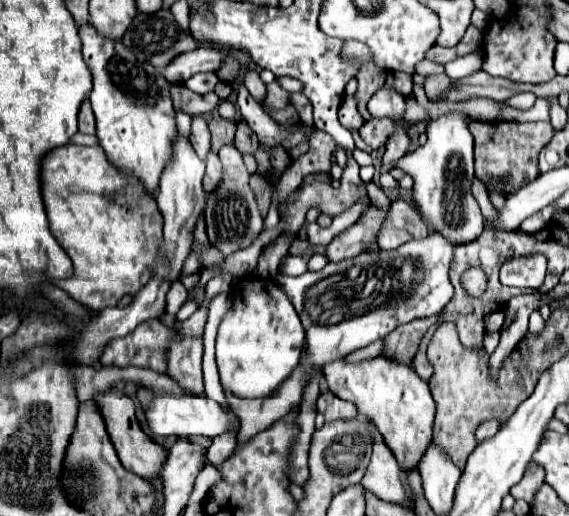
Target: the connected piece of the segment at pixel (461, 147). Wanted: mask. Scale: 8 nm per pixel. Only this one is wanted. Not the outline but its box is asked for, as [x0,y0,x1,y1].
[397,111,485,245]

